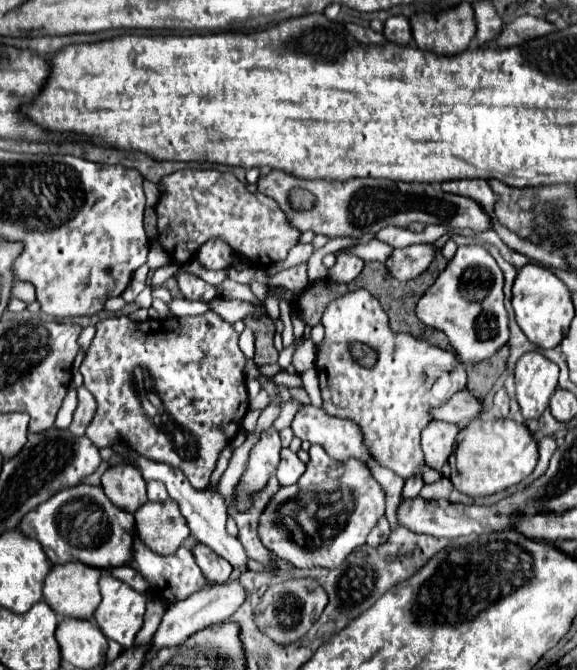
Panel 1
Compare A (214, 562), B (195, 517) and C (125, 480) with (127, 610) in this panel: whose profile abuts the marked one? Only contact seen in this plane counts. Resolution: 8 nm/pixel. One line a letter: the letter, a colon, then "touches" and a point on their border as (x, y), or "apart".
A: apart
B: apart
C: apart

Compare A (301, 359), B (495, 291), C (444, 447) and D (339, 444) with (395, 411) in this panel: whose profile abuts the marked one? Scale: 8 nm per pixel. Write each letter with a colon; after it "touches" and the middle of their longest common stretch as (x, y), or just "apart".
A: touches (315, 356)
B: touches (458, 358)
C: touches (420, 443)
D: touches (355, 422)

